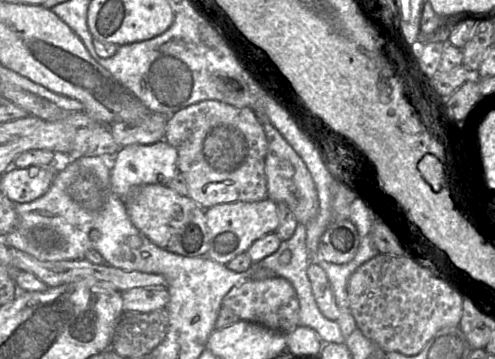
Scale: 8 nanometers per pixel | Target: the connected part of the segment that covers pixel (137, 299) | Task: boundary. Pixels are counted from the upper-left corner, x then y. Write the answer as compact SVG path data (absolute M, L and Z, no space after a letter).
M166 286L137 287L122 292L123 310L151 312L166 308L169 293Z

